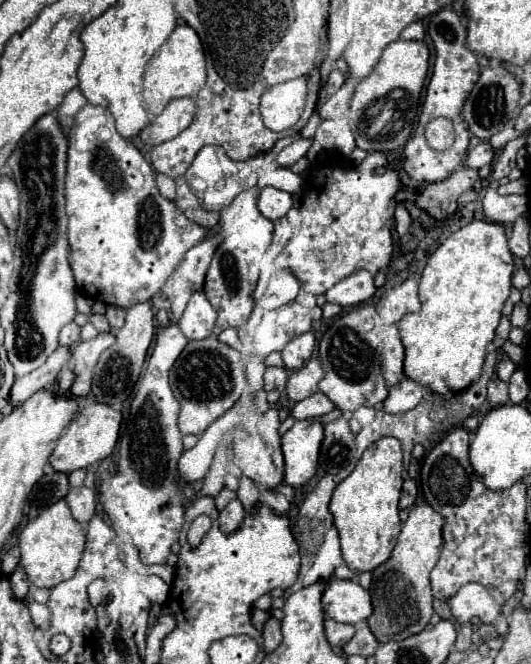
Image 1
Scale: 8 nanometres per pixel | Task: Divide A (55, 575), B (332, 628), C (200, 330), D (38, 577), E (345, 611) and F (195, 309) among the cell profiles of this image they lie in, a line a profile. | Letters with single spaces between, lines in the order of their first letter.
A D
B
C F
E

